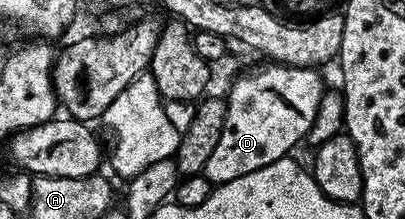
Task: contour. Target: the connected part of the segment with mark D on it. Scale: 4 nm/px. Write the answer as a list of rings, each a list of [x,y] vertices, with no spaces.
[[[263,65],[267,66],[237,79],[225,94],[225,128],[221,128],[221,140],[217,140],[213,156],[205,160],[202,173],[211,184],[232,182],[245,172],[257,172],[257,168],[265,168],[273,160],[288,157],[291,149],[310,135],[325,91],[320,71],[309,66]]]

